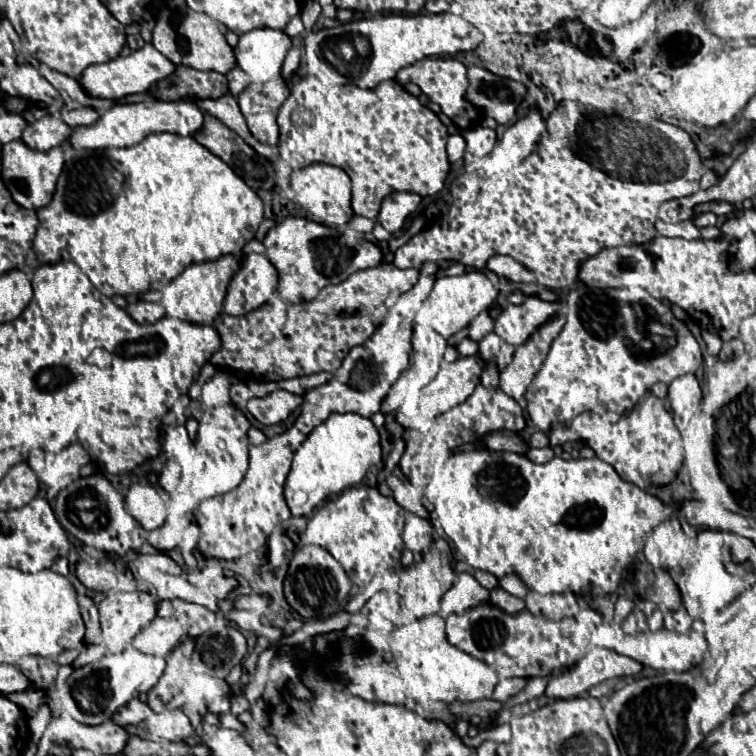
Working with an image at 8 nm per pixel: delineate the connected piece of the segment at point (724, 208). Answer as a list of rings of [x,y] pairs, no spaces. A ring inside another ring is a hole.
[[[700,204],[700,208],[696,208],[696,216],[702,212],[708,212],[708,210],[714,212],[716,216],[728,218],[734,212],[734,206],[730,206],[730,204]]]

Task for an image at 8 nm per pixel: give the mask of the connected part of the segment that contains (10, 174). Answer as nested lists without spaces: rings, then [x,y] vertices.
[[[14,140],[6,144],[2,150],[2,178],[16,204],[28,210],[38,210],[50,204],[62,168],[64,168],[64,158],[60,148],[52,148],[48,152],[36,152],[26,144],[22,144],[20,140]]]

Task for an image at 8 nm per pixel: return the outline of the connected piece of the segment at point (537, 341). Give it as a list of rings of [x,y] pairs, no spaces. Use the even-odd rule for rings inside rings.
[[[564,316],[552,318],[544,328],[538,328],[532,334],[532,340],[518,346],[514,352],[514,360],[500,372],[500,388],[514,400],[520,400],[528,386],[532,384],[536,372],[544,364],[554,338],[560,334],[564,326]]]

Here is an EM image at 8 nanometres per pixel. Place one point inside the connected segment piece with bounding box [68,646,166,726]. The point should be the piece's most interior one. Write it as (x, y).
(98, 690)

